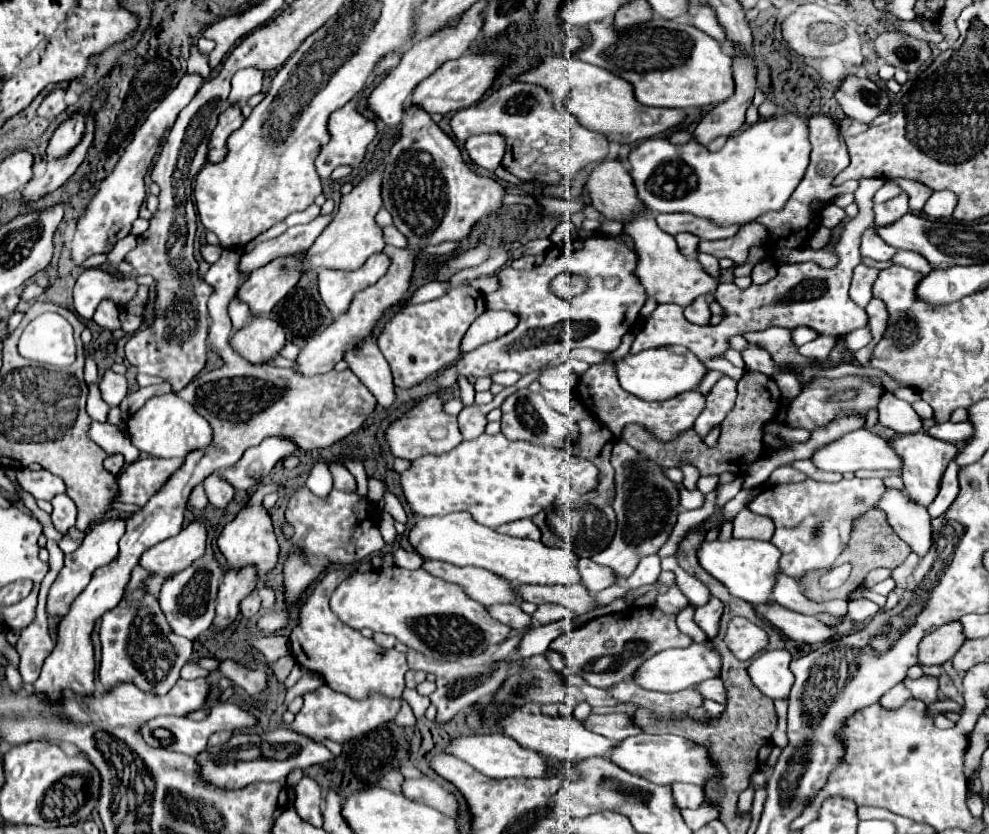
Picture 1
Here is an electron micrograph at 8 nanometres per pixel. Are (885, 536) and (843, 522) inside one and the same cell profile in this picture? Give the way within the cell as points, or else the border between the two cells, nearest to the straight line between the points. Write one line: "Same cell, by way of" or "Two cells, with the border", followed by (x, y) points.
Two cells, with the border (842, 557), (842, 552), (850, 541), (854, 520), (861, 518), (867, 511), (878, 508)

